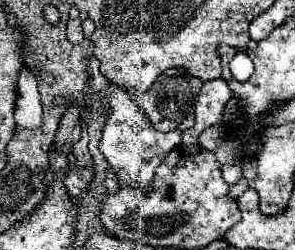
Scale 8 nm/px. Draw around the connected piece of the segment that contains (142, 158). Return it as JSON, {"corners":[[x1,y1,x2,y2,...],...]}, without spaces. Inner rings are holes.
{"corners":[[108,83,102,95,108,99,112,115,106,121,106,127,102,131,102,141,98,147,106,157,106,161,112,165,112,171,120,185,138,187,140,191,148,193,148,185,152,183,152,177,160,167,160,161,164,161,164,153,170,153,176,145,180,145,180,131,170,131,170,133,156,131,152,123,146,119,146,115,140,111,138,103,134,101,134,95,120,85]]}

